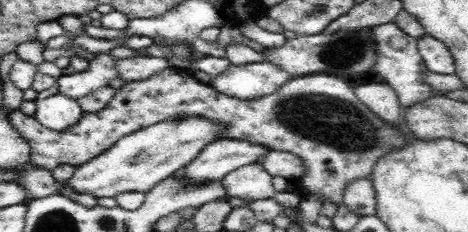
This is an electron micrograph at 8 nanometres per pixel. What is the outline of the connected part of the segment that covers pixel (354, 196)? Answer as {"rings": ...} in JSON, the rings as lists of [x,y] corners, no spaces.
{"rings":[[[354,179],[344,187],[344,202],[359,216],[376,216],[376,190],[368,179]]]}

